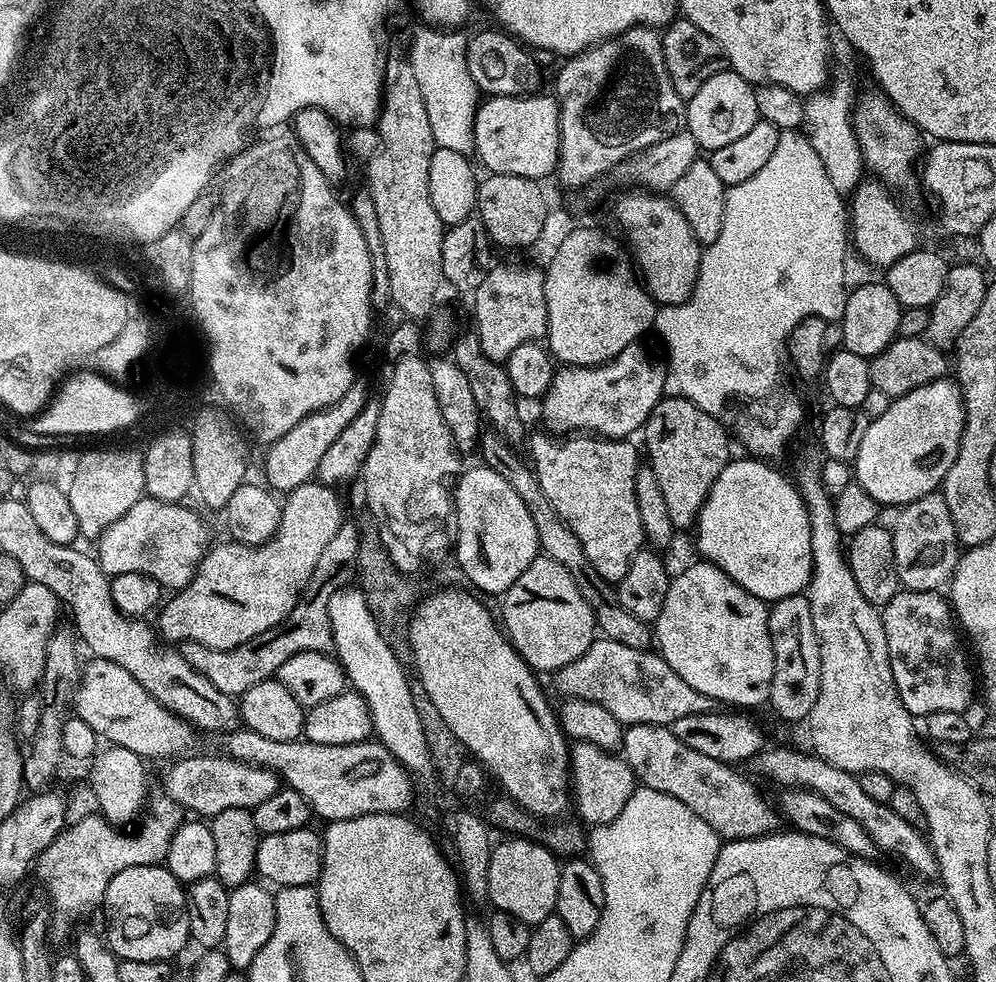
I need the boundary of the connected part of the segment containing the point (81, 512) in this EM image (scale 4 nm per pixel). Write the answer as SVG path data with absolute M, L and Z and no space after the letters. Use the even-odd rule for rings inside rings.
M100 448L97 452L84 452L74 474L74 482L67 492L74 518L78 522L80 536L98 538L134 502L145 499L144 458L139 451L131 452L128 448Z

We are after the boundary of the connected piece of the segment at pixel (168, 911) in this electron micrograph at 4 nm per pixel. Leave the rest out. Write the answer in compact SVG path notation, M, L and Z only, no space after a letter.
M164 864L130 866L130 870L114 874L114 878L110 878L110 886L106 886L106 894L102 901L103 912L108 919L106 943L120 960L172 962L172 959L190 944L186 888L178 878L174 878L174 874L170 874L170 870Z

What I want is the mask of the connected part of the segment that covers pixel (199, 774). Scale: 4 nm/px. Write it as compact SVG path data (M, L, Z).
M188 754L177 759L176 764L164 776L163 795L168 796L181 809L190 811L200 818L211 818L222 814L222 810L235 808L253 809L258 802L266 802L270 794L278 787L276 773L268 768L260 768L256 764L247 764L241 760L233 760L227 754L220 756L196 756Z

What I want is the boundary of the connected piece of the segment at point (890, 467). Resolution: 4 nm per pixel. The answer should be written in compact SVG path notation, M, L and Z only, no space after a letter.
M955 379L935 380L926 386L918 386L918 390L910 390L910 394L895 397L886 414L869 420L866 426L862 447L854 461L855 483L860 484L862 490L866 490L866 494L881 506L903 506L937 491L943 485L950 466L954 466L954 458L958 458L958 442L962 442L963 429L964 399Z

